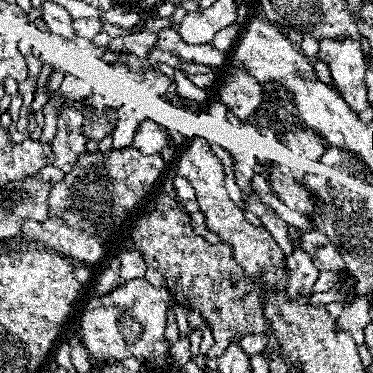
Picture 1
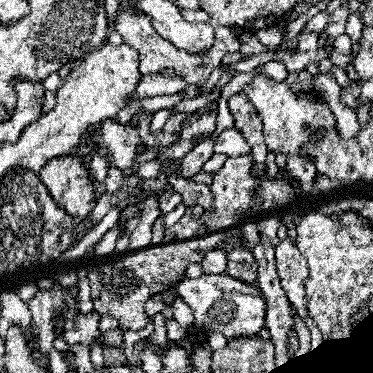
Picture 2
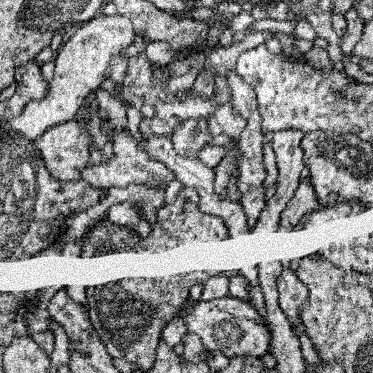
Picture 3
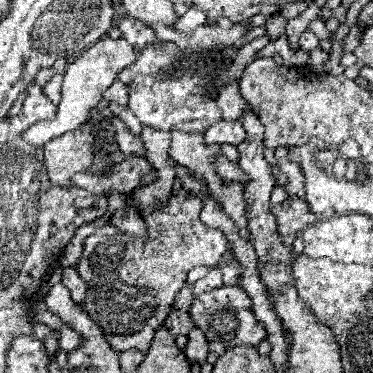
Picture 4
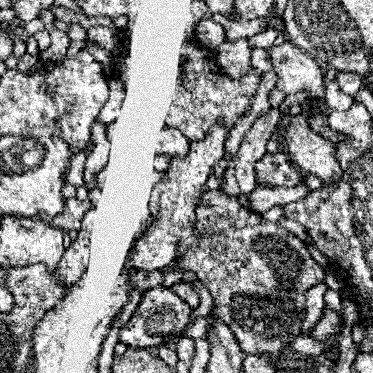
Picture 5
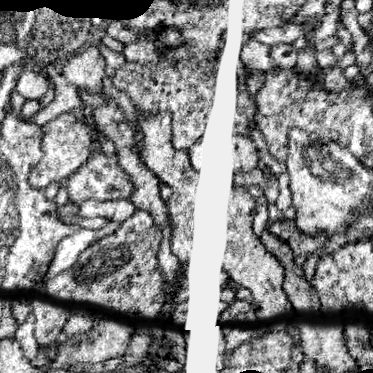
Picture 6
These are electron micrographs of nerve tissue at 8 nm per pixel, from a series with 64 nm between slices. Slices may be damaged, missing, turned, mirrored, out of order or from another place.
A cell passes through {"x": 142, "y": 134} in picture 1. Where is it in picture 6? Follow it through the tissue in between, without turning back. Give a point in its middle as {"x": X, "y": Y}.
{"x": 240, "y": 154}

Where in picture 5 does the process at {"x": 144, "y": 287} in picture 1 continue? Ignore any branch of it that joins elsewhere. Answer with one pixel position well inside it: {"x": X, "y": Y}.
{"x": 160, "y": 314}

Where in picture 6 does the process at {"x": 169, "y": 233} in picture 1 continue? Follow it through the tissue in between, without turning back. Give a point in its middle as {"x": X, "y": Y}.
{"x": 113, "y": 295}

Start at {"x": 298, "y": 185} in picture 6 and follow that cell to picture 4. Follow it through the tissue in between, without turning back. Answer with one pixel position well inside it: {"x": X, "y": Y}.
{"x": 336, "y": 177}

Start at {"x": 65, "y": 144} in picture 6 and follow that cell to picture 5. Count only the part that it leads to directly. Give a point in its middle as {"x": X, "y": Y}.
{"x": 313, "y": 155}

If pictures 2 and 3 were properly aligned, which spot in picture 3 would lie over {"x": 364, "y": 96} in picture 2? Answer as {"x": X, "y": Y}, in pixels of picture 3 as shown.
{"x": 359, "y": 73}

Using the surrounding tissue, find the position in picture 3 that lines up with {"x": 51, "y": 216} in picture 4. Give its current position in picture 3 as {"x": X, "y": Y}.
{"x": 48, "y": 202}

